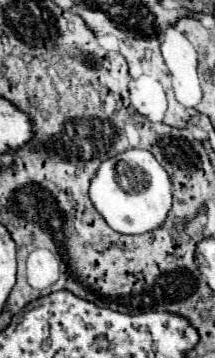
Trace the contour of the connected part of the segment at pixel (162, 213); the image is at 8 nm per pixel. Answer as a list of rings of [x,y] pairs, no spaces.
[[[129,149],[105,159],[89,185],[89,199],[111,229],[125,235],[139,235],[163,223],[171,209],[171,181],[159,161],[143,149]]]

